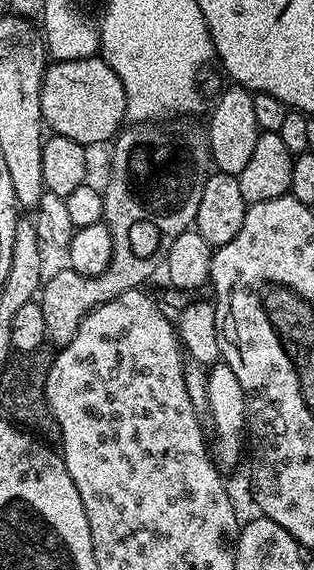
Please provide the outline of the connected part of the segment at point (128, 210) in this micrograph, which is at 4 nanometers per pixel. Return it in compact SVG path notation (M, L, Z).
M158 120L155 122L135 122L126 125L124 129L118 133L117 137L111 143L113 155L109 158L109 183L103 186L103 197L105 199L105 221L110 230L113 231L113 255L111 256L111 264L107 264L107 272L103 272L99 276L83 276L79 272L62 268L58 274L50 273L44 279L43 285L39 291L39 301L43 308L43 320L47 323L47 339L50 343L54 342L54 347L60 348L66 346L75 336L75 332L79 332L79 324L83 324L83 320L97 306L107 304L107 300L115 300L115 296L123 296L123 292L131 292L138 288L144 287L145 281L156 272L162 269L163 263L168 256L168 250L171 248L172 242L177 236L185 230L190 229L196 223L197 213L199 212L199 199L203 196L203 184L207 184L211 173L211 159L209 157L209 135L206 127L197 123L197 120Z

